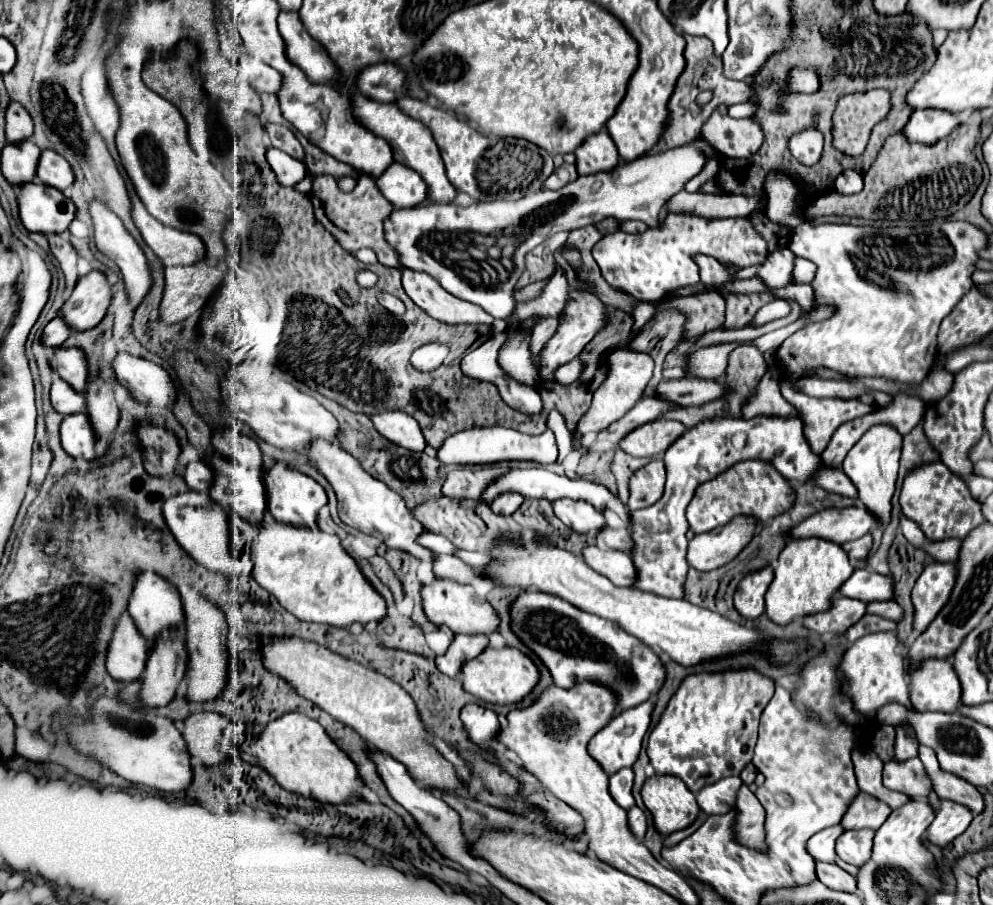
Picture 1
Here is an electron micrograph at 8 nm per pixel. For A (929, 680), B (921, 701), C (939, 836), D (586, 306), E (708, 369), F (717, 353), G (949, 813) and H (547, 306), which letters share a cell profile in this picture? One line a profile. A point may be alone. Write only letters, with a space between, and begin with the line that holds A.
A B
C G
D
E F
H

